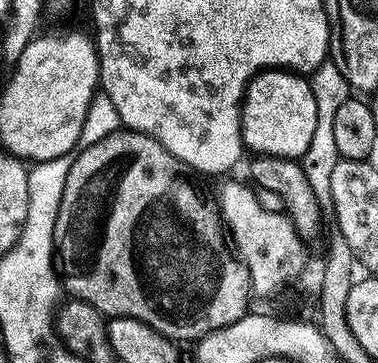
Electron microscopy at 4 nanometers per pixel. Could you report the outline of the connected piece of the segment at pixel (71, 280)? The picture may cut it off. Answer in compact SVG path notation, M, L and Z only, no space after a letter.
M121 129L102 137L102 141L94 141L94 145L81 146L75 152L70 165L70 173L66 173L66 189L62 189L62 201L58 205L58 217L62 221L62 226L54 233L52 242L54 255L58 260L58 271L62 276L63 290L71 298L86 301L105 317L134 317L173 341L201 339L204 335L214 333L214 329L222 329L226 325L238 321L243 315L249 314L248 271L243 263L233 259L231 254L228 256L224 252L226 239L222 234L222 220L219 214L196 192L195 185L184 174L186 174L185 165L182 161L178 161L178 157L174 157L174 153L166 150L154 137L143 135L140 131Z

